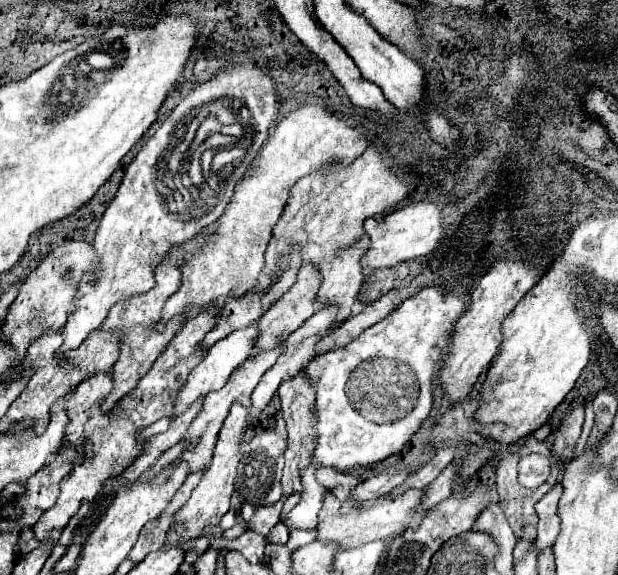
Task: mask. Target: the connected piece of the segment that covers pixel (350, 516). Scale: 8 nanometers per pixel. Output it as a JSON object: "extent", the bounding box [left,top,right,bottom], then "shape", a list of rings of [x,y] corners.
{"extent":[318,488,430,548],"shape":[[[406,488],[400,496],[382,496],[376,500],[370,500],[362,506],[350,508],[348,504],[342,504],[334,494],[324,496],[324,506],[320,510],[320,522],[318,522],[318,538],[322,540],[334,540],[342,548],[354,548],[372,540],[384,540],[384,538],[396,538],[398,534],[406,530],[416,530],[422,524],[422,518],[430,512],[422,508],[422,498],[426,490]]]}

